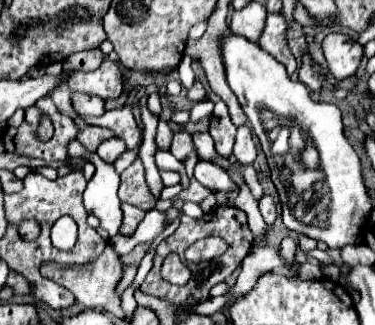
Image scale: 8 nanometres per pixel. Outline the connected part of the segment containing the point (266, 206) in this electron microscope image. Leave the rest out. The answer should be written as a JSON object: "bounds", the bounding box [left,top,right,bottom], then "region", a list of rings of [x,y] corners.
{"bounds":[260,194,276,224],"region":[[[264,194],[260,198],[260,212],[262,212],[266,224],[272,224],[276,220],[276,204],[274,204],[274,200],[272,200],[270,194]]]}

